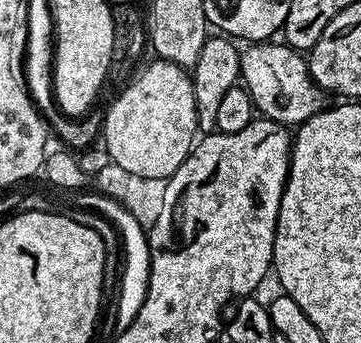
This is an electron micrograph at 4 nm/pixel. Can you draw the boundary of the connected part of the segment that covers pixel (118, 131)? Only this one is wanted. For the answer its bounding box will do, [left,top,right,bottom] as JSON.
[103,59,199,181]

